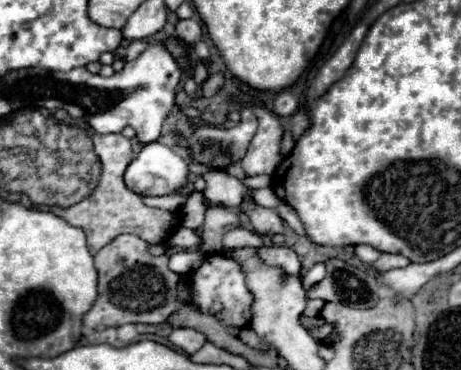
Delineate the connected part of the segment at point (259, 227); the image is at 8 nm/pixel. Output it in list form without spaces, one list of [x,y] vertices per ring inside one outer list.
[[[253,199],[243,201],[241,211],[247,213],[247,217],[251,219],[255,233],[283,233],[283,229],[285,229],[283,219],[273,209],[265,209],[265,207],[257,205]]]

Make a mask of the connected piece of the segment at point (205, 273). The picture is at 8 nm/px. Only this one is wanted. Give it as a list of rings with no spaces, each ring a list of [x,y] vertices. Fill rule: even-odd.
[[[223,253],[205,257],[201,267],[195,269],[195,273],[193,273],[191,289],[193,289],[191,301],[199,311],[203,311],[207,315],[215,315],[227,327],[249,327],[251,317],[253,317],[253,311],[251,311],[253,295],[247,291],[243,267],[237,259],[223,255]]]

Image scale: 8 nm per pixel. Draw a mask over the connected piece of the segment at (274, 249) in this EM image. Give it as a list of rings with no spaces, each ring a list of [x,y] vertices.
[[[271,245],[271,247],[259,247],[257,255],[259,255],[259,259],[263,259],[263,263],[279,267],[287,275],[301,277],[301,261],[293,249],[281,247],[281,245]]]

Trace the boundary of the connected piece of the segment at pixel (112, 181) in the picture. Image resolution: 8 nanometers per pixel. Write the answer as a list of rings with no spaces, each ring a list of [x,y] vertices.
[[[91,131],[91,139],[93,139],[93,145],[95,145],[95,153],[99,155],[101,165],[103,165],[101,181],[99,181],[97,189],[93,191],[93,195],[89,195],[87,199],[83,199],[81,203],[77,203],[69,209],[59,209],[59,217],[63,217],[69,225],[81,227],[85,231],[91,255],[95,255],[99,249],[103,249],[109,241],[113,241],[121,233],[137,235],[143,241],[147,241],[149,245],[167,241],[169,235],[181,225],[179,213],[145,207],[141,197],[137,193],[129,191],[127,185],[123,183],[123,175],[125,175],[125,171],[127,171],[127,167],[133,159],[131,141],[127,137],[123,137],[121,133],[99,135],[95,131]]]

